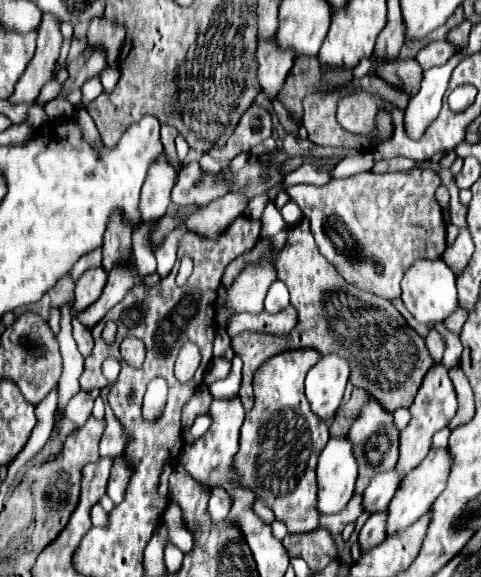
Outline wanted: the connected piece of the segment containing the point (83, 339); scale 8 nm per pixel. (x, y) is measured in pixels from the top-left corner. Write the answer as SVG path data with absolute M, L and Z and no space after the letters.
M73 310L73 336L77 340L77 346L79 346L79 352L87 358L93 350L93 338L91 338L91 328L83 326L77 318L77 310Z

